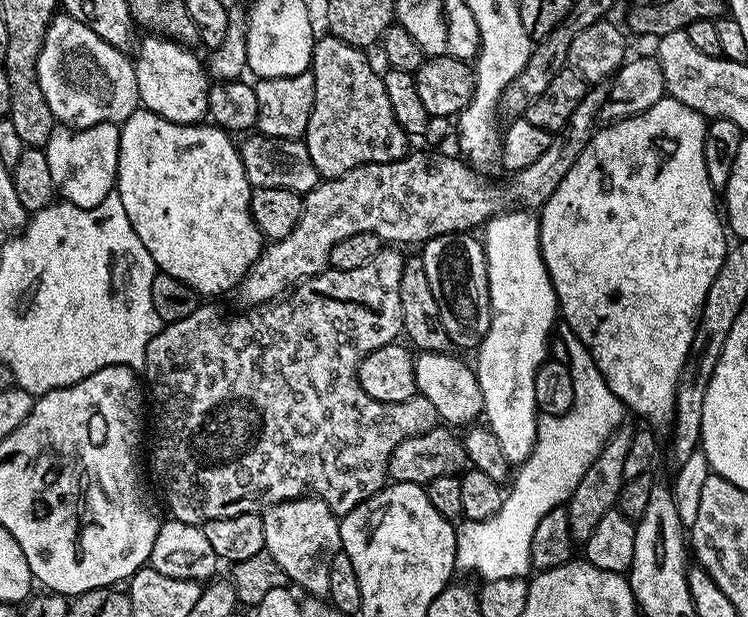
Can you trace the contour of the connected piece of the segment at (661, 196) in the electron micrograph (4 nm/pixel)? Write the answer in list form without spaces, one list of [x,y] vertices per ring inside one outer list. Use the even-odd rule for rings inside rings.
[[[665,98],[654,102],[650,110],[640,112],[637,116],[613,120],[603,126],[605,128],[597,127],[588,137],[586,150],[582,150],[582,154],[578,154],[578,162],[570,166],[570,174],[562,178],[558,190],[554,190],[554,194],[550,194],[544,207],[539,209],[540,249],[556,291],[558,312],[563,323],[565,320],[570,331],[588,348],[588,352],[594,358],[598,370],[604,376],[612,393],[622,401],[629,413],[637,412],[638,415],[645,416],[656,424],[667,425],[674,414],[678,374],[688,357],[690,342],[694,342],[694,334],[700,321],[700,311],[706,302],[710,282],[718,278],[718,270],[722,270],[724,256],[730,247],[729,241],[724,241],[726,224],[718,211],[718,192],[712,187],[710,178],[706,174],[706,162],[702,158],[706,120],[699,112],[690,110],[690,106]]]

